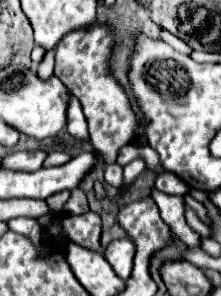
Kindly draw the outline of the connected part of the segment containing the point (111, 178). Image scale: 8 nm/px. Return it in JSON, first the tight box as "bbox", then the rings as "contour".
{"bbox":[105,162,121,188],"contour":[[[117,162],[107,164],[107,168],[105,168],[105,180],[107,180],[107,184],[111,184],[115,188],[121,188],[121,166]]]}

